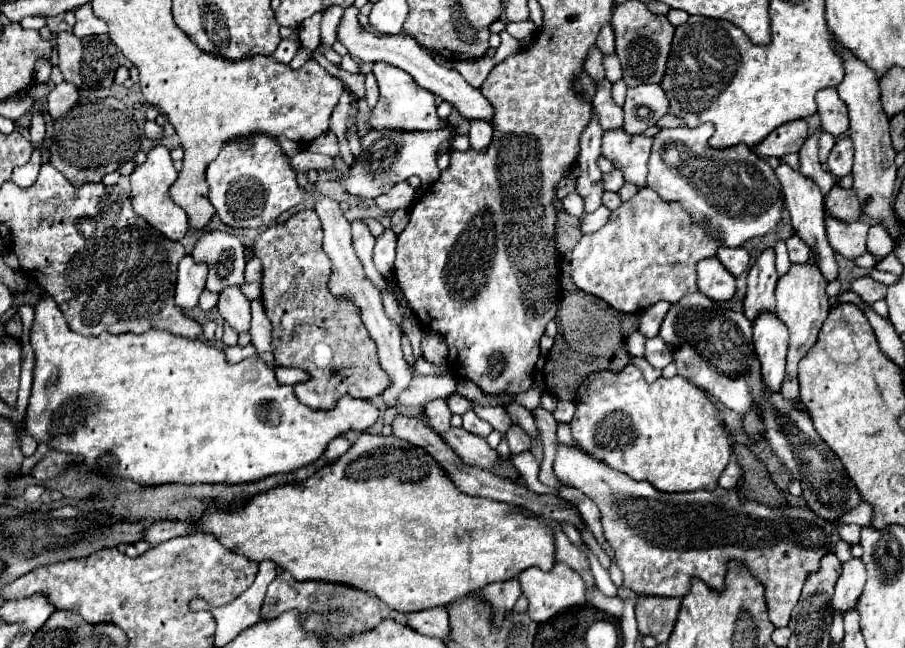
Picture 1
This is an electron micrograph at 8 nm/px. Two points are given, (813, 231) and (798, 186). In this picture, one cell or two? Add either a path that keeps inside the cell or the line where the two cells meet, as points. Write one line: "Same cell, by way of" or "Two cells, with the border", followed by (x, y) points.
Same cell, by way of (808, 209)

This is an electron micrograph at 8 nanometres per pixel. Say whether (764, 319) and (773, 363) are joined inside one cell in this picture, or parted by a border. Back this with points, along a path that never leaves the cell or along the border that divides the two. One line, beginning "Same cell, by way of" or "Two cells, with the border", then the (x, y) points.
Same cell, by way of (767, 346)

